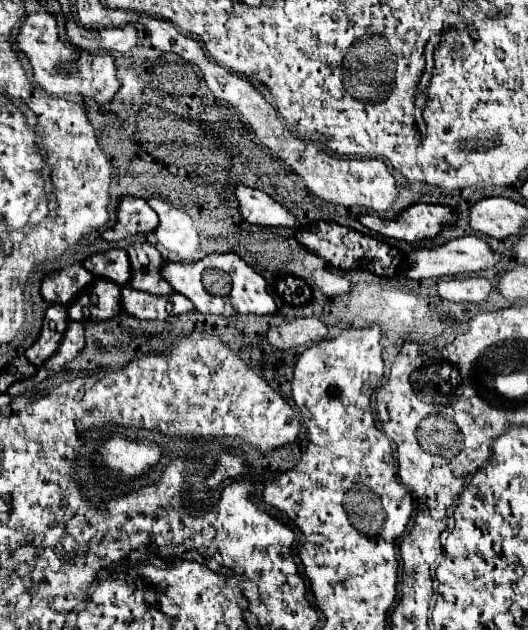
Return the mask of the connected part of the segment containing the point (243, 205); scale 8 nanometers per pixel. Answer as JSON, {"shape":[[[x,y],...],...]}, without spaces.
{"shape":[[[244,185],[236,187],[236,199],[240,203],[240,213],[254,225],[268,225],[268,227],[290,227],[300,229],[302,223],[294,217],[284,205],[268,197],[258,189],[250,189]]]}

